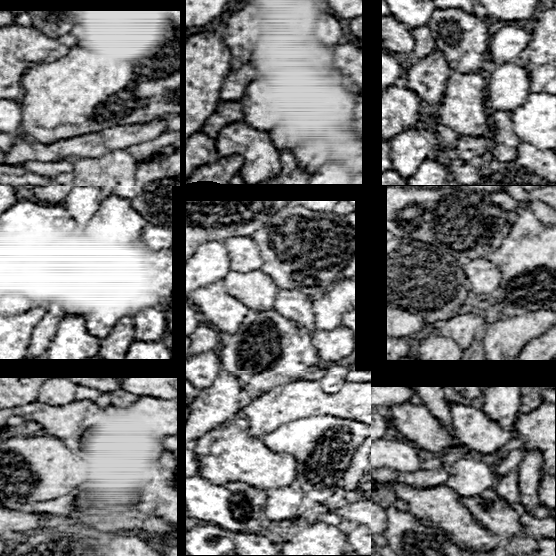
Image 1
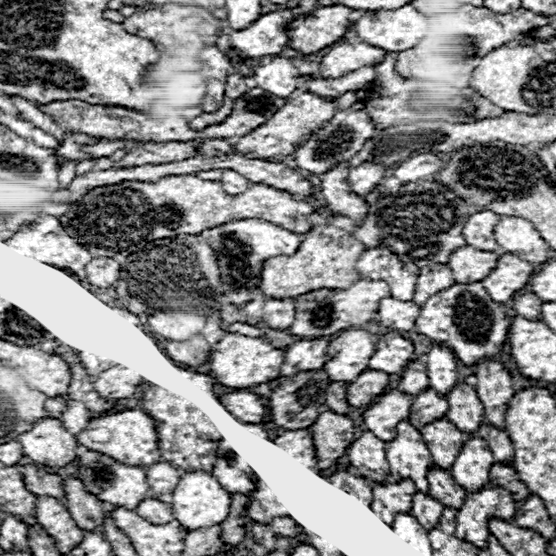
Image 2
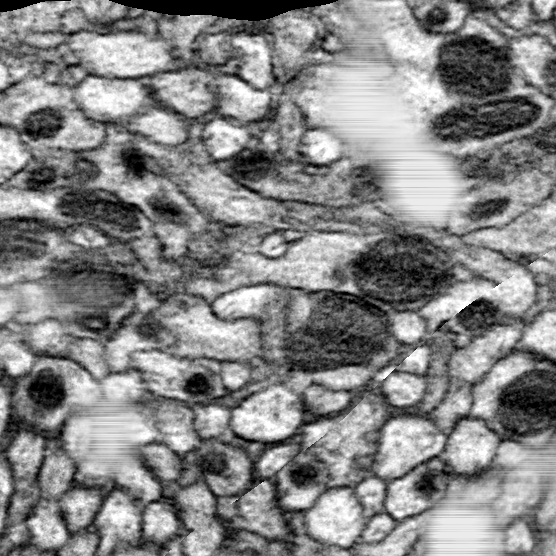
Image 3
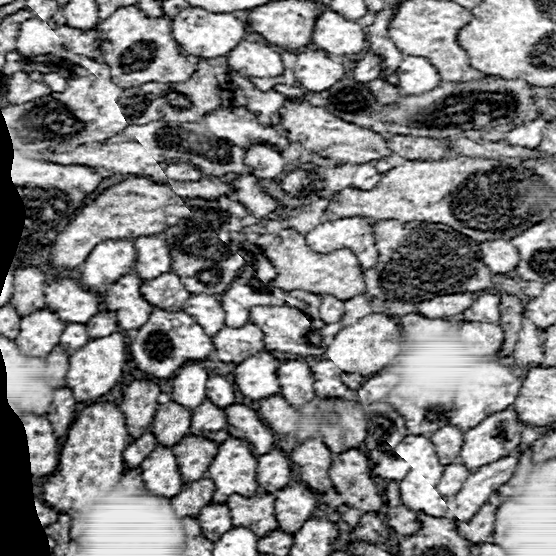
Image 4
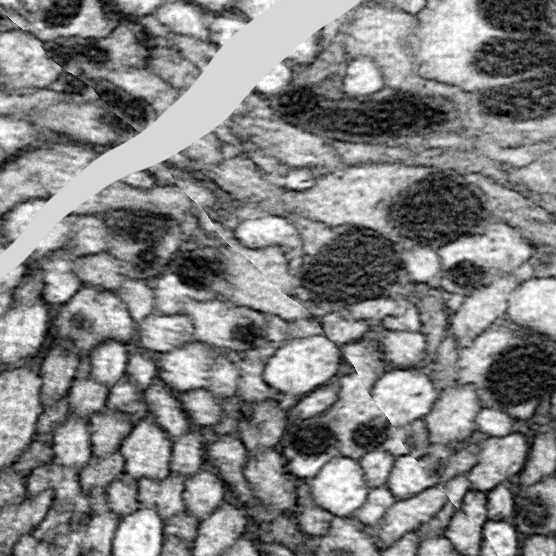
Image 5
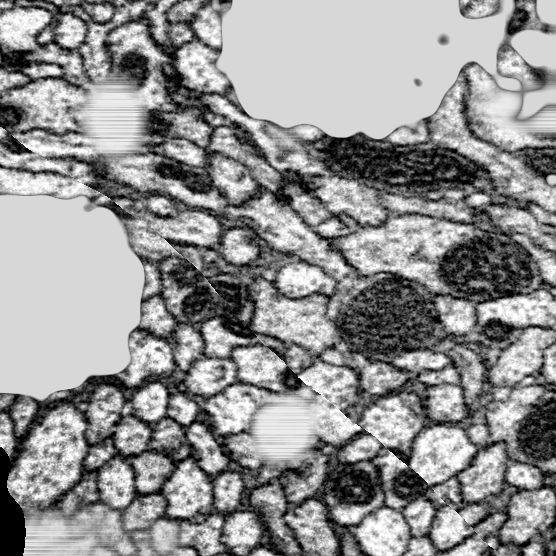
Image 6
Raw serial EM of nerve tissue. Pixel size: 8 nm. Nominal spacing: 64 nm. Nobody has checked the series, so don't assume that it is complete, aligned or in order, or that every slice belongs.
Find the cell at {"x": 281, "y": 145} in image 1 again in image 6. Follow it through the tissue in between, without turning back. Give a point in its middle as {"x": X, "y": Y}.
{"x": 142, "y": 514}

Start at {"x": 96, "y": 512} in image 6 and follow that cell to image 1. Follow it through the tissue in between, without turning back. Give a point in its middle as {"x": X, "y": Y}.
{"x": 261, "y": 160}

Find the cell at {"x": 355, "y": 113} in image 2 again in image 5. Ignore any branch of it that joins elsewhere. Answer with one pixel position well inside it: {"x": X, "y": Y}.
{"x": 144, "y": 84}

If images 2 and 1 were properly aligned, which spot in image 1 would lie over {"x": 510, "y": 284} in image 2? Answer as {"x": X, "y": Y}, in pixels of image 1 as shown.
{"x": 222, "y": 311}

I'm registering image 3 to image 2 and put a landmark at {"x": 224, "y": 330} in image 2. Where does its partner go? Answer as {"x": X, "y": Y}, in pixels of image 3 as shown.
{"x": 286, "y": 383}

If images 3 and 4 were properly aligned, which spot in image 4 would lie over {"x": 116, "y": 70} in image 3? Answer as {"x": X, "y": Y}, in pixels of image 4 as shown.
{"x": 207, "y": 4}

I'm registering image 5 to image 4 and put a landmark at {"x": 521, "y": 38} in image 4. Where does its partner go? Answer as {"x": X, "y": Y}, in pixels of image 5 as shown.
{"x": 460, "y": 44}

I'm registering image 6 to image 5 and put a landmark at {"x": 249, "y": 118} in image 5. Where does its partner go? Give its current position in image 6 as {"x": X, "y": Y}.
{"x": 286, "y": 163}

